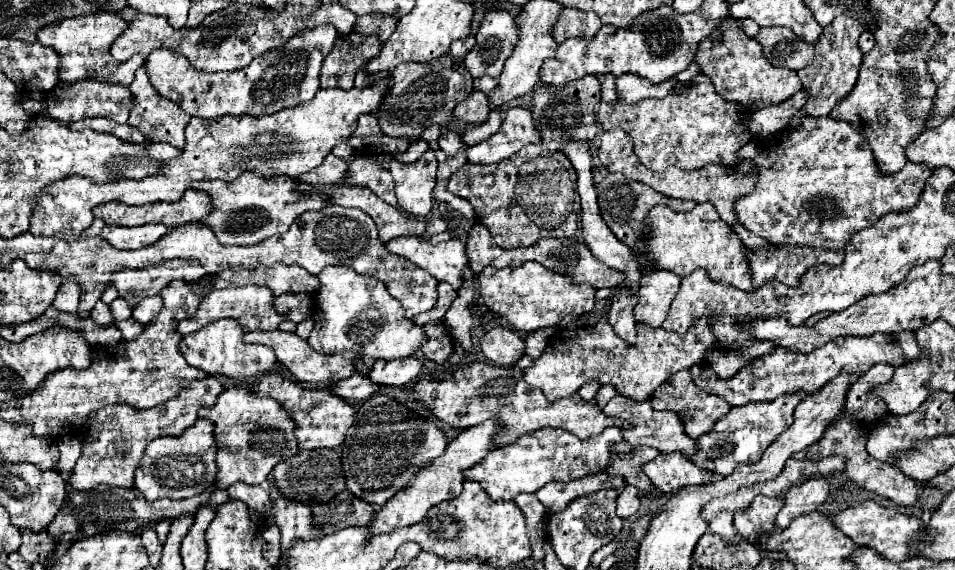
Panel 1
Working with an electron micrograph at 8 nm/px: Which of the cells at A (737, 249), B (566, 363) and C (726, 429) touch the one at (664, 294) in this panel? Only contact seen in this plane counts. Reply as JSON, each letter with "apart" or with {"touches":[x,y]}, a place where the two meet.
{"A":{"touches":[669,271]},"B":{"touches":[648,325]},"C":"apart"}

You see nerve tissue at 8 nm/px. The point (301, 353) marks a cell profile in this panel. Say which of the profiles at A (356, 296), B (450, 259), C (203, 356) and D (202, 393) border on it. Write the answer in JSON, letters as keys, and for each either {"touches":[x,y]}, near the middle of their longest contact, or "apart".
{"A":{"touches":[316,349]},"B":"apart","C":{"touches":[261,344]},"D":"apart"}

